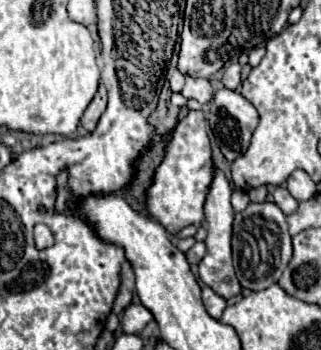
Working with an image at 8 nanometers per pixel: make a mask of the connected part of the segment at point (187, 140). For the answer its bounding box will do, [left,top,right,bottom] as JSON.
[146,110,212,236]

